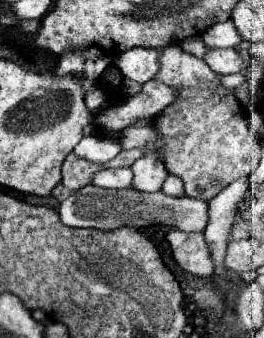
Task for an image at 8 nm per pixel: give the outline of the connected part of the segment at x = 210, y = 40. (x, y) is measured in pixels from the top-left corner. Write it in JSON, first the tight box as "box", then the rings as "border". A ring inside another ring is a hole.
{"box":[201,21,241,49],"border":[[[231,21],[213,25],[211,29],[207,29],[201,35],[201,39],[209,49],[213,49],[213,47],[237,47],[241,43],[241,37]]]}

